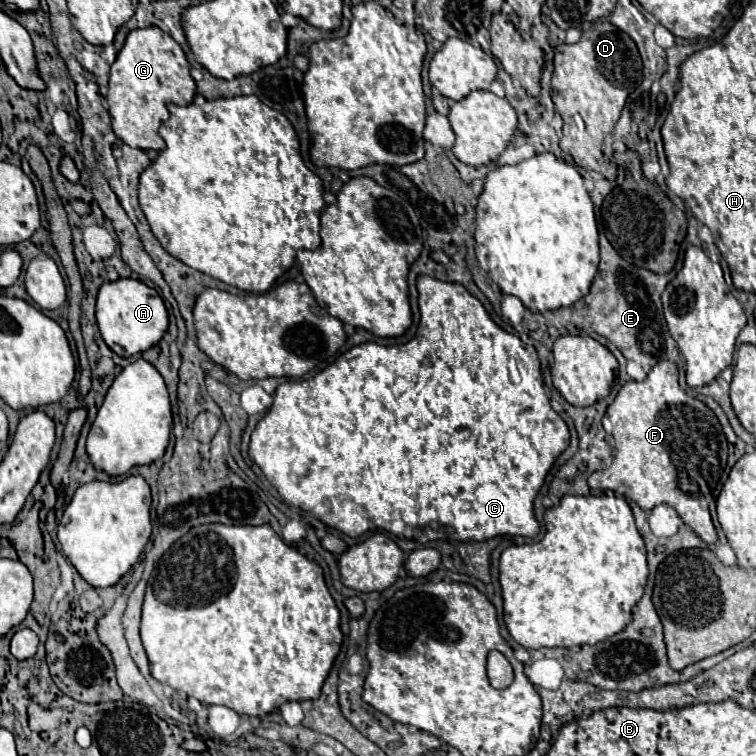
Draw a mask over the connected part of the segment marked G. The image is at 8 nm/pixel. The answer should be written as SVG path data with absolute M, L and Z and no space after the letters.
M148 26L142 30L136 28L126 36L122 50L110 66L106 102L112 130L130 148L152 148L160 152L166 148L164 140L158 136L158 126L170 116L166 104L172 102L178 106L186 106L192 102L194 94L196 82L190 76L190 66L180 44L176 44L176 40L168 36L168 32L160 32L160 28L156 26Z

